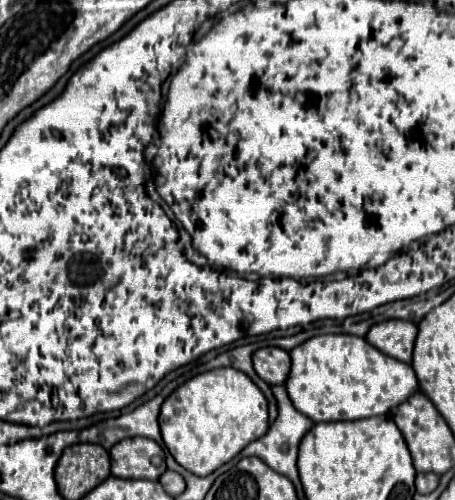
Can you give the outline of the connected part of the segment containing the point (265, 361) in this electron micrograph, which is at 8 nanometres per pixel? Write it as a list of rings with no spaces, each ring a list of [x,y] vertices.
[[[270,346],[254,352],[254,370],[270,386],[284,384],[290,376],[290,368],[292,368],[290,354],[282,348]]]

